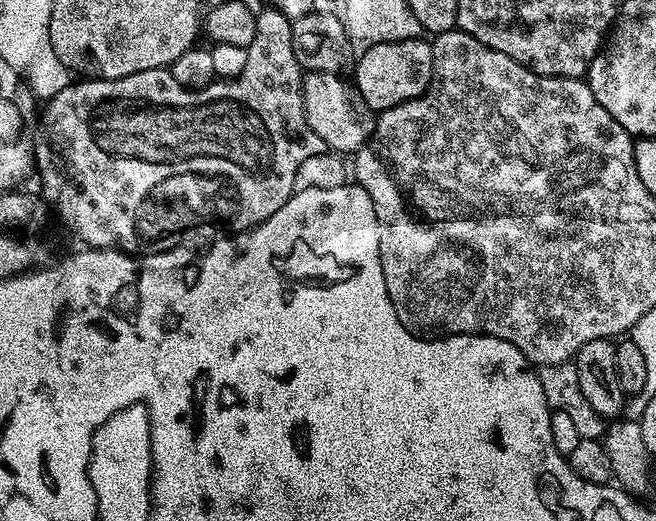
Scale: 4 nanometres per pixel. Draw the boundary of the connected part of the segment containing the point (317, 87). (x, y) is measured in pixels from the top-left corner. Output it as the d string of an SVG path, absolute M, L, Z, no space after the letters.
M309 72L302 80L302 95L304 98L304 113L306 122L318 138L322 138L325 149L341 154L354 154L372 136L374 127L374 113L366 106L362 94L356 88L355 83L344 81L343 75L335 72Z

